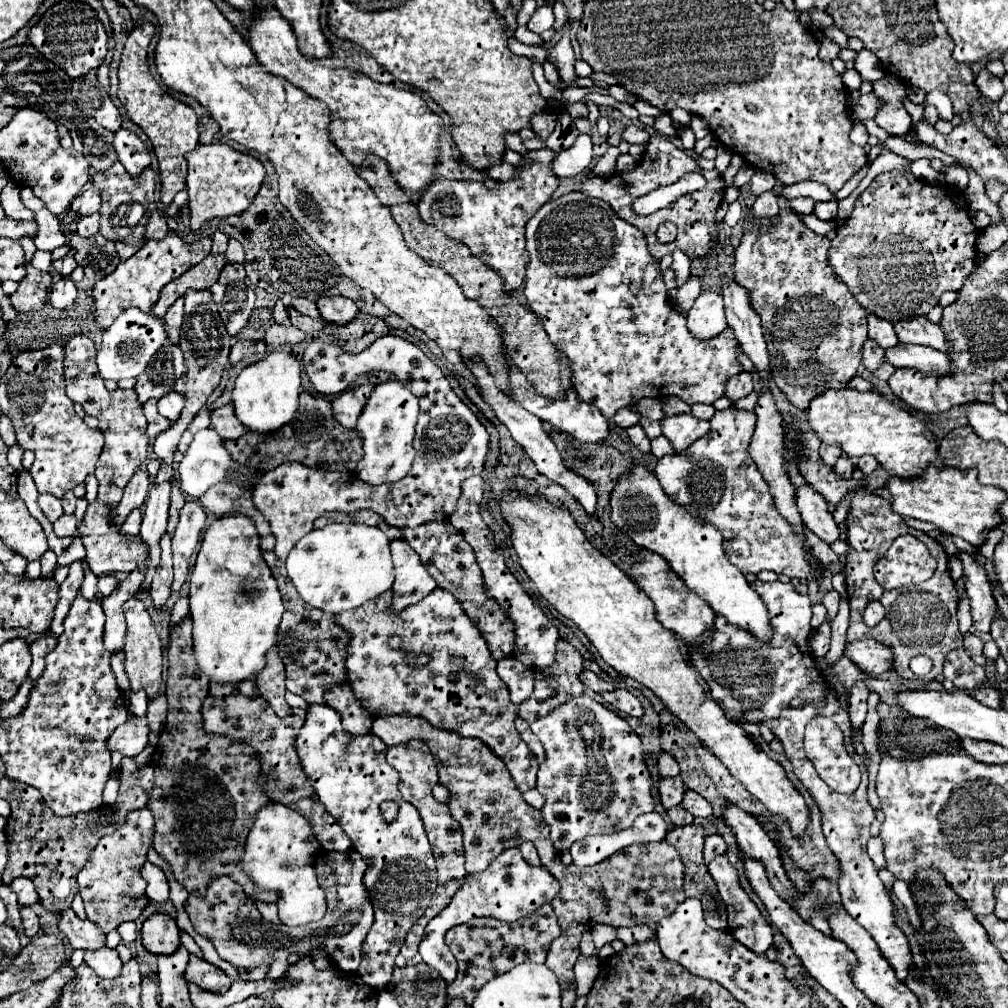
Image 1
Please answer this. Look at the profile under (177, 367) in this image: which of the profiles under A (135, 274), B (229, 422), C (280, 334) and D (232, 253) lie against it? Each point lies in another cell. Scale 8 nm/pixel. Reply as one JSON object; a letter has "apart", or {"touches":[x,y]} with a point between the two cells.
{"A":"apart","B":"apart","C":"apart","D":"apart"}

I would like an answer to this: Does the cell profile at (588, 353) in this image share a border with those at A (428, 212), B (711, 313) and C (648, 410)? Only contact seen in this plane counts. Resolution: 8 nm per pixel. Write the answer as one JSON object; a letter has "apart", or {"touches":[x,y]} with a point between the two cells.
{"A":{"touches":[525,239]},"B":{"touches":[702,339]},"C":{"touches":[646,397]}}

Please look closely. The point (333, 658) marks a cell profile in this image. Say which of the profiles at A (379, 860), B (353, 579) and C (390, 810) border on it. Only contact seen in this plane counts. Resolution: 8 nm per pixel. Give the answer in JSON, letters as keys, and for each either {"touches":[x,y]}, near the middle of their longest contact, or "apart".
{"A":{"touches":[316,703]},"B":{"touches":[300,595]},"C":"apart"}

